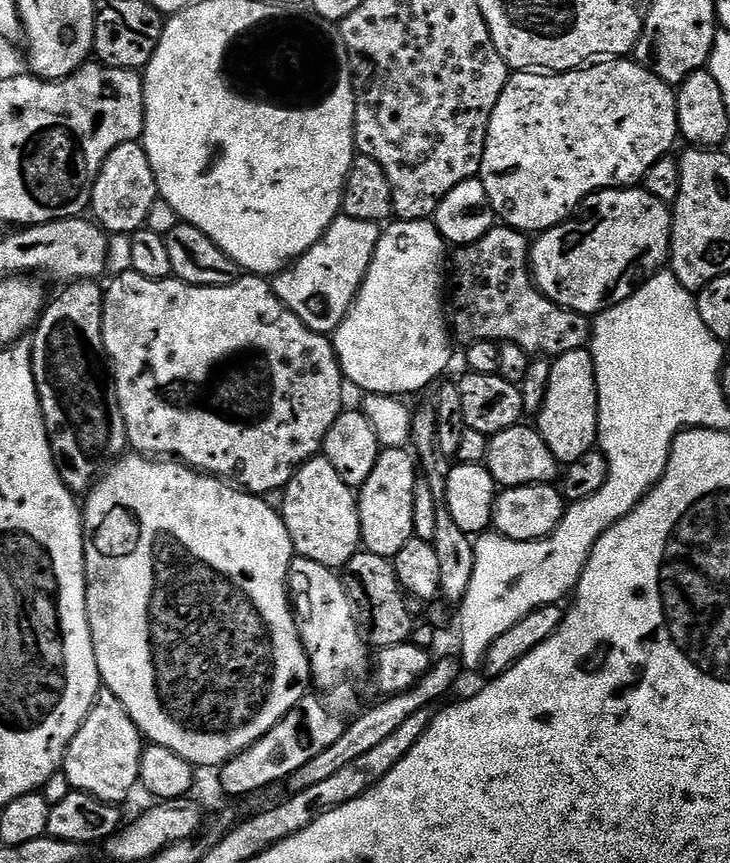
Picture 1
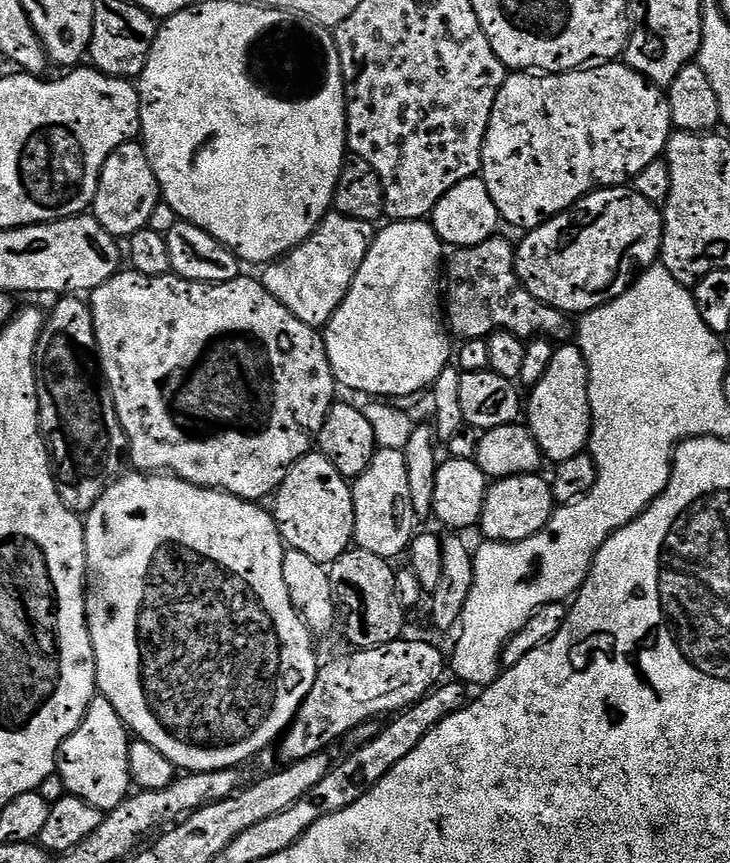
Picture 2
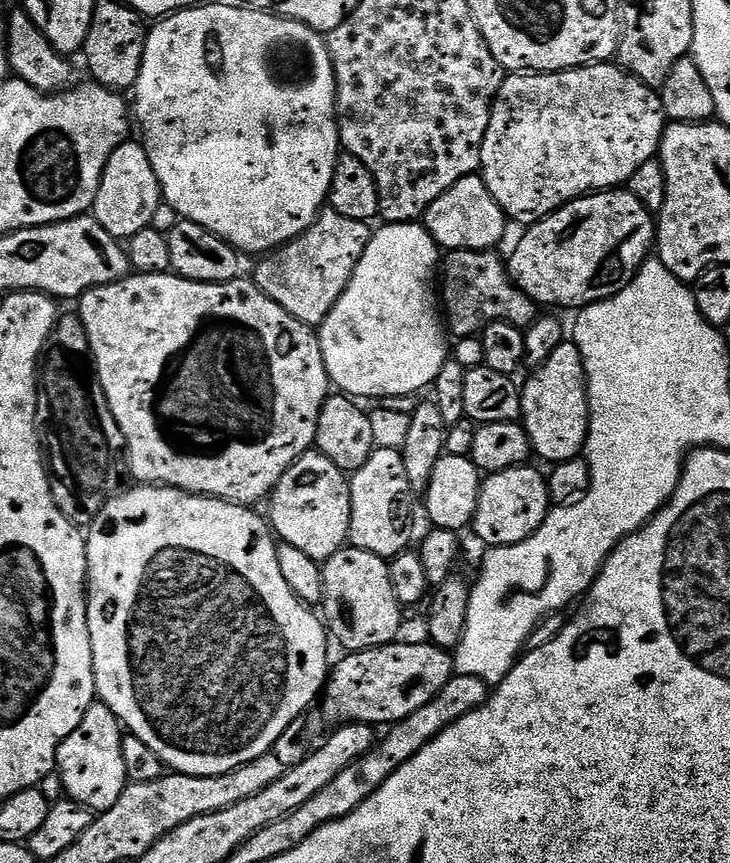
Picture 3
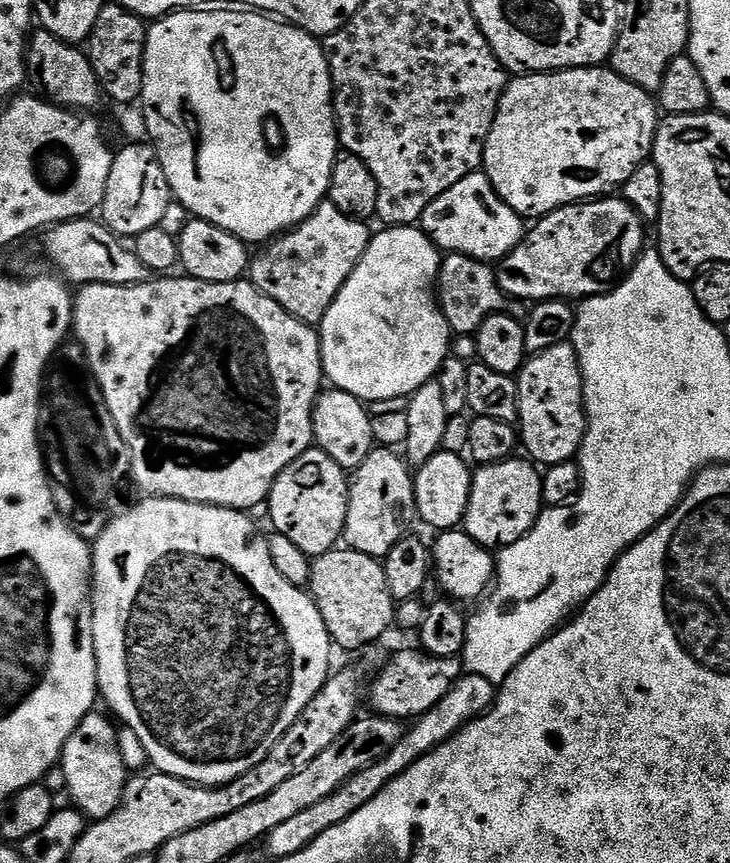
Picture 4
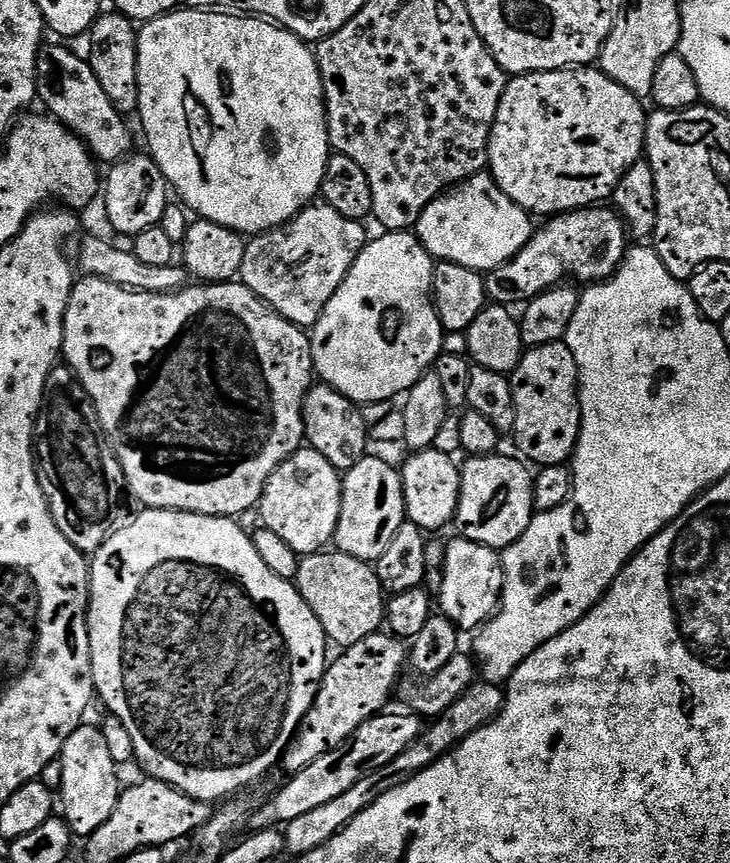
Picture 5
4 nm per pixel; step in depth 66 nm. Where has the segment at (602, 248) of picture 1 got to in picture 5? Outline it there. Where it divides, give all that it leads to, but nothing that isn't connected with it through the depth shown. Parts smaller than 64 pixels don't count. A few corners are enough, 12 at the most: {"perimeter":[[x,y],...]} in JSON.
{"perimeter":[[577,208],[484,276],[523,305],[569,278],[610,279],[629,251],[620,213]]}

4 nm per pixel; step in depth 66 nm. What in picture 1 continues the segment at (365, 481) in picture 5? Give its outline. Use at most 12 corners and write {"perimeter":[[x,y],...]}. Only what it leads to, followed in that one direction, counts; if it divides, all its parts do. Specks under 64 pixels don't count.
{"perimeter":[[381,451],[358,490],[360,539],[395,558],[413,539],[418,460]]}

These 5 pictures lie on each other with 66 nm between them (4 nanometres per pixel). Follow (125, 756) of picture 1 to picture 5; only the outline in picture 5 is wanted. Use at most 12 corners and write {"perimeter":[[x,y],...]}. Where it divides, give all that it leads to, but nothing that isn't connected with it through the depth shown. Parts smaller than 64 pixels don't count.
{"perimeter":[[102,730],[66,738],[62,816],[81,838],[112,817],[122,791]]}

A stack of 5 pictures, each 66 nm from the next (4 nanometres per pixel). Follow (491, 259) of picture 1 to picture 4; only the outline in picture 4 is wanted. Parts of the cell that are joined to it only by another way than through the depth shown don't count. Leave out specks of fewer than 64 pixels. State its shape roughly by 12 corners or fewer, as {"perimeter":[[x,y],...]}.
{"perimeter":[[453,252],[438,303],[453,333],[475,333],[510,300],[491,263]]}

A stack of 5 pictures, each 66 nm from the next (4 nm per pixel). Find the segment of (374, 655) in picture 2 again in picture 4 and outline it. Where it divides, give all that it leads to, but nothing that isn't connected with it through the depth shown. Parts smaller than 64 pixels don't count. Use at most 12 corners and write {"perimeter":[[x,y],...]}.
{"perimeter":[[396,652],[372,684],[377,716],[411,721],[460,680],[455,656]]}

